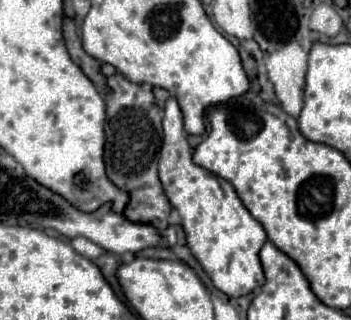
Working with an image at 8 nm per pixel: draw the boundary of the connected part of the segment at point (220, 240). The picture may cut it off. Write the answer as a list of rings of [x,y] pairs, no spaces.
[[[175,98],[165,102],[163,132],[165,138],[159,158],[159,180],[171,206],[181,216],[181,226],[191,254],[197,258],[217,290],[233,298],[253,292],[265,282],[259,262],[259,250],[267,242],[263,226],[241,204],[235,188],[227,180],[193,164],[183,116]]]

